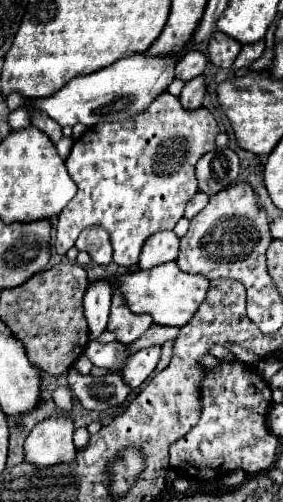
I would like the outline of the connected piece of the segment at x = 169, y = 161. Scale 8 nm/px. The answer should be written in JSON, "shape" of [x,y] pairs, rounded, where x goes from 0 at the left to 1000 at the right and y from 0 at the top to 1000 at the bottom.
{"shape":[[[594,181],[544,197],[516,229],[488,229],[488,237],[466,237],[459,245],[346,245],[304,257],[304,265],[261,281],[261,293],[233,317],[233,337],[276,369],[276,384],[233,408],[233,420],[205,428],[198,500],[233,508],[297,456],[367,452],[396,476],[403,524],[431,532],[481,528],[509,476],[523,476],[537,464],[615,456],[622,440],[650,428],[657,404],[700,384],[686,337],[700,317],[763,293],[770,265],[777,253],[728,213],[664,221],[643,213],[636,197]]]}

